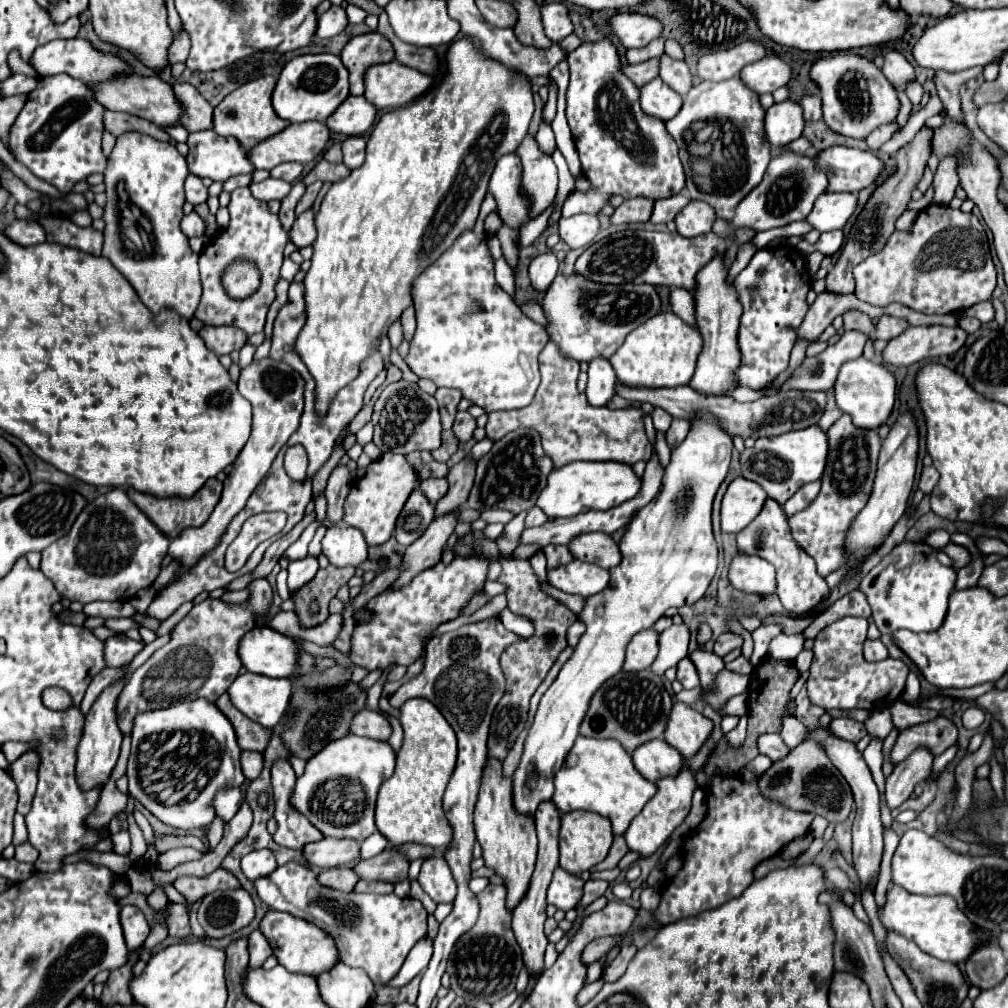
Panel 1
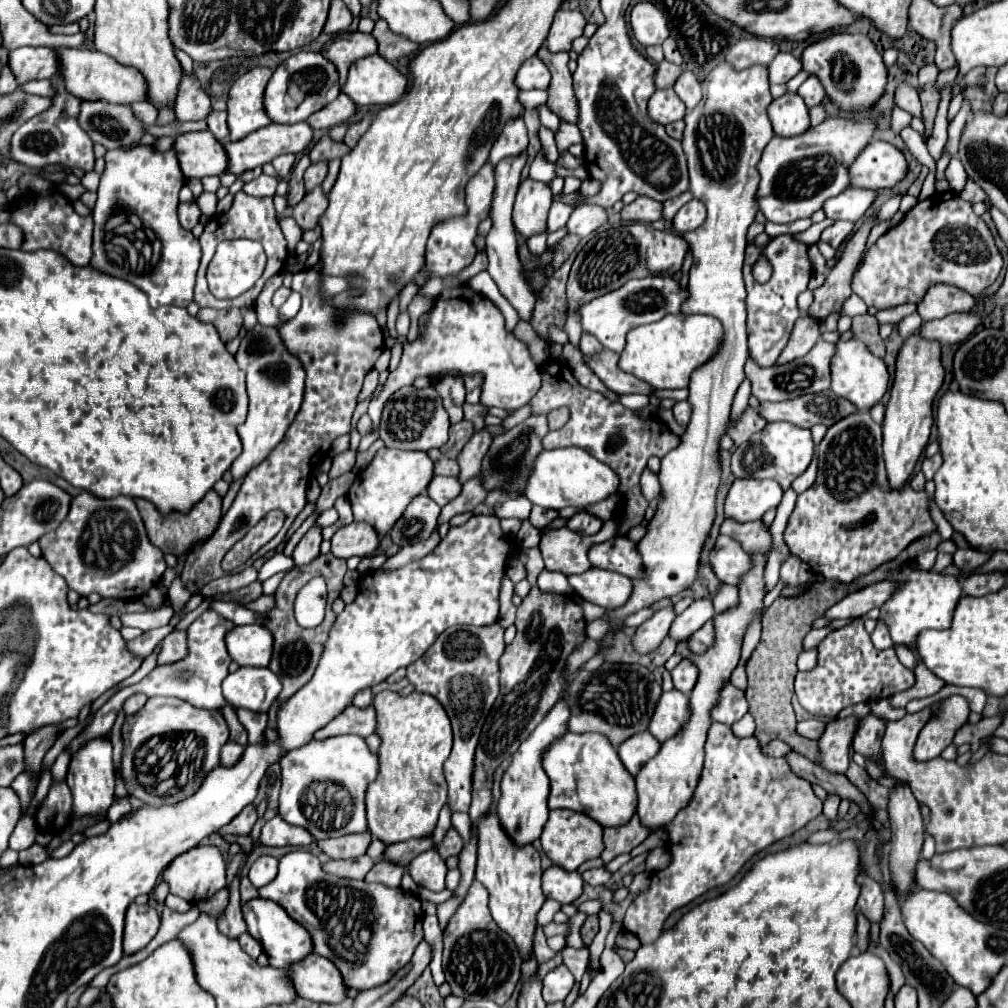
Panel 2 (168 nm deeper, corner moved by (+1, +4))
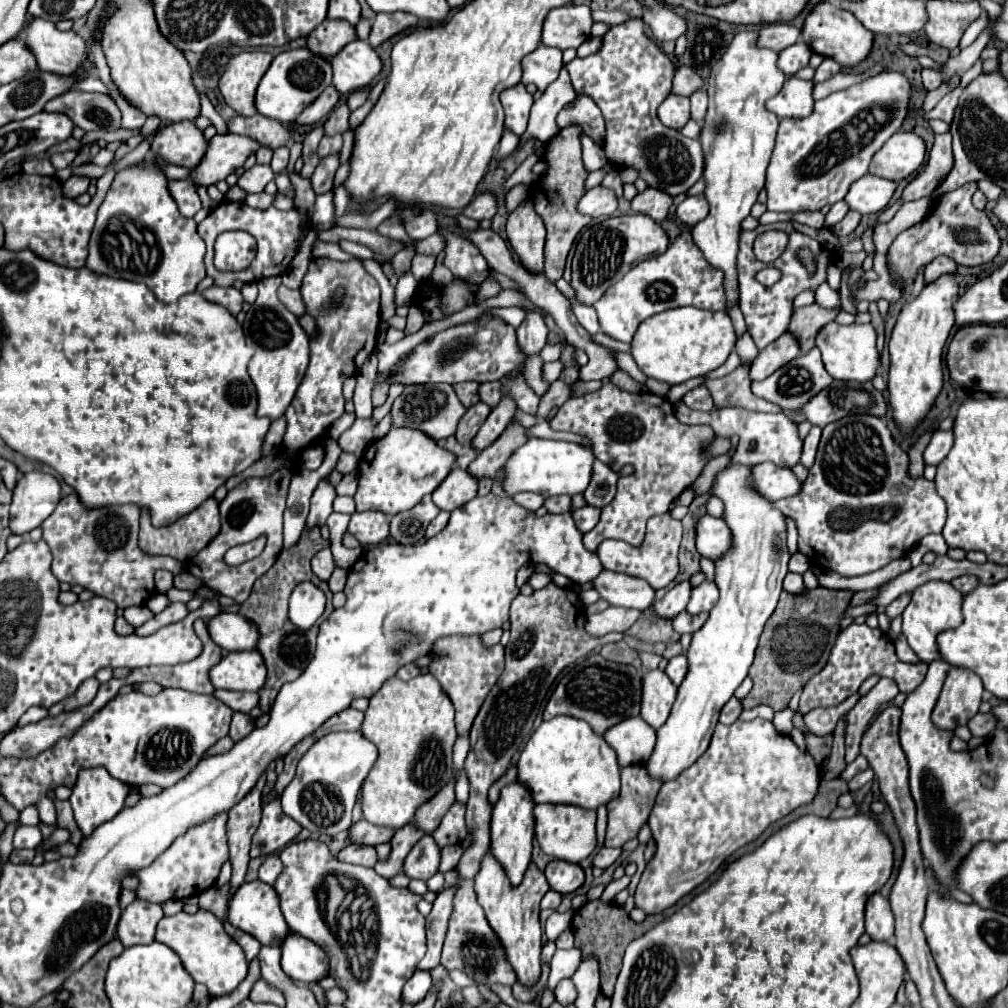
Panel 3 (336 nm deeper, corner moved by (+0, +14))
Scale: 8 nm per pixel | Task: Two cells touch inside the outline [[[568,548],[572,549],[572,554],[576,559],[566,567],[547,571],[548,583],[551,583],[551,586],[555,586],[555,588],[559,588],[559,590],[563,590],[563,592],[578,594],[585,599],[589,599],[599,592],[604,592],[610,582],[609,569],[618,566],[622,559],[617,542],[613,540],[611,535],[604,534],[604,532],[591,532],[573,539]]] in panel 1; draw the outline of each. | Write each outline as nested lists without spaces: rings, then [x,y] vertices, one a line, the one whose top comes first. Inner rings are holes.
[[[591,532],[578,536],[568,545],[577,560],[595,564],[600,568],[611,569],[618,566],[622,559],[619,545],[611,535],[604,532]]]
[[[575,559],[566,567],[547,571],[547,578],[551,586],[589,599],[599,592],[604,592],[609,586],[610,572],[609,569]]]

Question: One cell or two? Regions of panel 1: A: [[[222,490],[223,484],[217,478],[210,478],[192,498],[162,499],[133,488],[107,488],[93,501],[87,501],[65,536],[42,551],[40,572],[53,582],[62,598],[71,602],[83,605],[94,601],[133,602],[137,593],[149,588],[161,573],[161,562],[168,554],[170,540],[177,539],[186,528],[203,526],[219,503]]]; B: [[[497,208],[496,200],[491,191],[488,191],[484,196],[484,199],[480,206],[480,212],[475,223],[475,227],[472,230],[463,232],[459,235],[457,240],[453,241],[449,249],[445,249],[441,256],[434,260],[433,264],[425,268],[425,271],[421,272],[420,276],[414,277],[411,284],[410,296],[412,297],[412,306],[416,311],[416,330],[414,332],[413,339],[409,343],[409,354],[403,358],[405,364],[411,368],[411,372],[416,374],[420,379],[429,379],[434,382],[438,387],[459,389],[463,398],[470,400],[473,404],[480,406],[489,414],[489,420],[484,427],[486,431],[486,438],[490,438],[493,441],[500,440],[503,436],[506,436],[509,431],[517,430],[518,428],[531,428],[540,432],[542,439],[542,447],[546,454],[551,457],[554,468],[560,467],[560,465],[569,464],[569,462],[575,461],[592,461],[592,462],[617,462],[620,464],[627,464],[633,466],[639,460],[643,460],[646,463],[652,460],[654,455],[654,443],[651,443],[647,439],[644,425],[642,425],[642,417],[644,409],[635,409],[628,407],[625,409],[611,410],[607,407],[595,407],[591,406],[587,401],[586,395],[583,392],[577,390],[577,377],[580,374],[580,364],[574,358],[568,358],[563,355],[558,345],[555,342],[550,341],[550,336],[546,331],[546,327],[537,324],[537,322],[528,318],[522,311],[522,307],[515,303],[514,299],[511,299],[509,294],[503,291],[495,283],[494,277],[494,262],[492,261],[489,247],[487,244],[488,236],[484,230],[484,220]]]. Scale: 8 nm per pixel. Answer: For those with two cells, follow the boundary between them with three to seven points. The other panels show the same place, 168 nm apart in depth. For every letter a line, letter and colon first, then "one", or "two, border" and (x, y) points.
A: two, border (127, 490), (129, 499), (169, 540)
B: two, border (549, 340), (537, 357), (539, 382), (532, 400), (523, 407), (488, 413)

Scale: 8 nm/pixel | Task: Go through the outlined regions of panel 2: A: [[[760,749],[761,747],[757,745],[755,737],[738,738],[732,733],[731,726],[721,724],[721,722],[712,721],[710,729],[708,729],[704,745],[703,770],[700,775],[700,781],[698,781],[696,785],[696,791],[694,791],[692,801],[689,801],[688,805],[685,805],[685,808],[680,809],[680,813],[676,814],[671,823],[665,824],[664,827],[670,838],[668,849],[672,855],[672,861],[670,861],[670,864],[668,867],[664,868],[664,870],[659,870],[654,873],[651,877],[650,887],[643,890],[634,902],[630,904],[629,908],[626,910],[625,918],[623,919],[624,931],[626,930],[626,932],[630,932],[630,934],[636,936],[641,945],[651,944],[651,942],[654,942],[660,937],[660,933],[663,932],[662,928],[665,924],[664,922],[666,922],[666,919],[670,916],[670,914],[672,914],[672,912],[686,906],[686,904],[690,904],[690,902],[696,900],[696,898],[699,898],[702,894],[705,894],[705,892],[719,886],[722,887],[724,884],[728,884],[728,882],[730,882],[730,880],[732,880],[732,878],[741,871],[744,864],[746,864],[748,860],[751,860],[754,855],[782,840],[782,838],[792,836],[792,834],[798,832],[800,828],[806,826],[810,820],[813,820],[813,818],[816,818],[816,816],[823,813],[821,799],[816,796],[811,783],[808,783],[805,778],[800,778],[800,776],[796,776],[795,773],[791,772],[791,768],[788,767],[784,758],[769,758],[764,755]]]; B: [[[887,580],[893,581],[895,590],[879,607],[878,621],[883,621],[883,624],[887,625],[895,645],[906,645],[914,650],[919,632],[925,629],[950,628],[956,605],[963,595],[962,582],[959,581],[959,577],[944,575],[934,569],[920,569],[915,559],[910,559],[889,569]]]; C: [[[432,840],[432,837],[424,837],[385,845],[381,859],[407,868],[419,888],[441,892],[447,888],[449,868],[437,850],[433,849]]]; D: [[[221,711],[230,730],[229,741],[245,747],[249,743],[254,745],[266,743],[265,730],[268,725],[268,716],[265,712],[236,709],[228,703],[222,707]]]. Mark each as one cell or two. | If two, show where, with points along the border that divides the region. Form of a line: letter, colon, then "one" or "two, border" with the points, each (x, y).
A: one
B: one
C: two, border (432, 849), (421, 851), (407, 867)
D: two, border (236, 709), (236, 715), (247, 734), (249, 742)

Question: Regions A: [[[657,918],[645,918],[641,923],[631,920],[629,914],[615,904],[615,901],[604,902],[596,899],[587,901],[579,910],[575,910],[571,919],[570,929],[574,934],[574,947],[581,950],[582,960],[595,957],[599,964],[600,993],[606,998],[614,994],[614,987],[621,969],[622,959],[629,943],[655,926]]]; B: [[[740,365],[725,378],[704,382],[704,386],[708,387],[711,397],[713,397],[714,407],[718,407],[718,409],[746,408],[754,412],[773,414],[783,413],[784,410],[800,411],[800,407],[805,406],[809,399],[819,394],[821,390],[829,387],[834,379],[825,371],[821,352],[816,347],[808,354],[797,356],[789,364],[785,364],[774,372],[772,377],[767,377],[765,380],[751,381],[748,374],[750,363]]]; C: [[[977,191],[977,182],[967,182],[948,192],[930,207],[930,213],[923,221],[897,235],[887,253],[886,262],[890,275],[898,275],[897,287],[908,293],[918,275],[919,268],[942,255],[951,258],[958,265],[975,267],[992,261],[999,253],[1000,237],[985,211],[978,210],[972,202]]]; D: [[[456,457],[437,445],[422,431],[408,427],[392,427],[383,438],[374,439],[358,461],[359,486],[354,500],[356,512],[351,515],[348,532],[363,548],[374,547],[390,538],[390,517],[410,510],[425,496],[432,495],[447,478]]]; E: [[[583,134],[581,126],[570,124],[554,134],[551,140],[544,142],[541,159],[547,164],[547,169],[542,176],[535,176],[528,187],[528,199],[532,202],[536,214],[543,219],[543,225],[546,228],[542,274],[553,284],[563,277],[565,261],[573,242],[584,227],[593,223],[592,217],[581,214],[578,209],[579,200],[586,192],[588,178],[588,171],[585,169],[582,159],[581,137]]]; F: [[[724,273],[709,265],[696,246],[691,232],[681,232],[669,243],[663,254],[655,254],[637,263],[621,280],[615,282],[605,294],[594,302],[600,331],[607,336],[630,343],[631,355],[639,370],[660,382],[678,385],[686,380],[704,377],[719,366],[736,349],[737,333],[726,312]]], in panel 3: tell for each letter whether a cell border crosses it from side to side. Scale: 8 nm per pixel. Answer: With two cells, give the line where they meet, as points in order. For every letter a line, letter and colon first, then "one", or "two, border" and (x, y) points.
A: one
B: two, border (752, 381), (749, 388), (756, 395), (775, 403), (783, 410)
C: one
D: two, border (356, 512), (378, 510), (389, 517)
E: one
F: two, border (725, 311), (694, 306), (665, 309), (643, 320), (630, 342)

